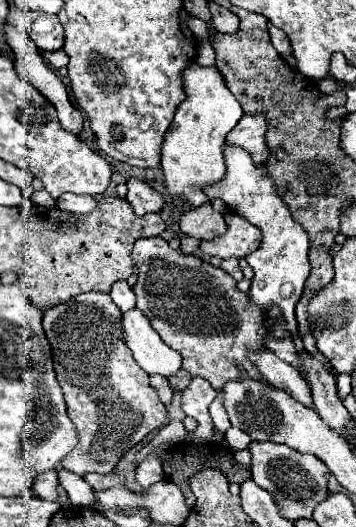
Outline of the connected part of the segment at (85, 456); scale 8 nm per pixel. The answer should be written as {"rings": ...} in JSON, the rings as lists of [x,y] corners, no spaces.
{"rings":[[[79,294],[67,302],[49,306],[43,312],[43,328],[53,350],[55,374],[65,394],[67,412],[77,428],[79,438],[77,446],[63,458],[61,466],[79,476],[89,472],[111,474],[127,450],[139,444],[151,430],[165,424],[165,406],[161,404],[157,390],[149,384],[149,376],[133,360],[133,354],[123,340],[121,310],[113,304],[109,294]]]}

